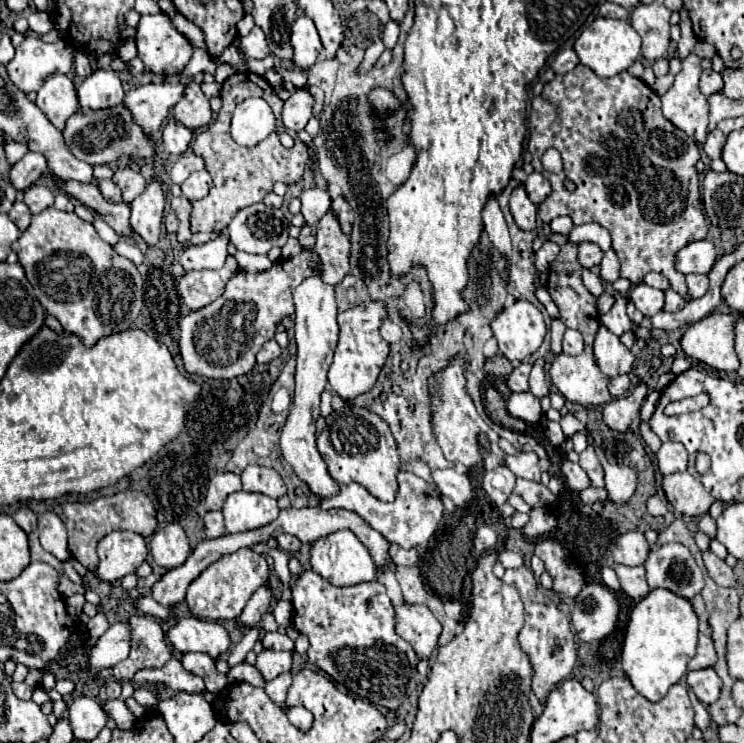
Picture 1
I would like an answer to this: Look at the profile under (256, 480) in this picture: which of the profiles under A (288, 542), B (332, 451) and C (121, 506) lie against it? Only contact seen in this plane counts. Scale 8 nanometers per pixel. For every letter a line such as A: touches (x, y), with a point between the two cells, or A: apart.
A: apart
B: apart
C: apart

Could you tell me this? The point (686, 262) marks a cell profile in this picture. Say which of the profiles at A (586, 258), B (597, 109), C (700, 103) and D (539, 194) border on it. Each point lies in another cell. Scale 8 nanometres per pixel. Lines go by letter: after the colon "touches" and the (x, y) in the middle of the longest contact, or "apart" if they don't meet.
A: apart
B: touches (677, 252)
C: apart
D: apart

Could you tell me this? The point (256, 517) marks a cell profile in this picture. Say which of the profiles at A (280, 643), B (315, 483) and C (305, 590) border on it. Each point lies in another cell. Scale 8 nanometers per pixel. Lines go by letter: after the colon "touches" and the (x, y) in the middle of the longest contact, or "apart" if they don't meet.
A: apart
B: apart
C: apart

